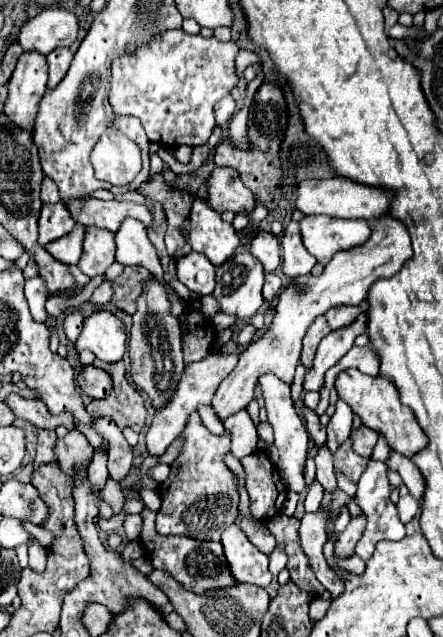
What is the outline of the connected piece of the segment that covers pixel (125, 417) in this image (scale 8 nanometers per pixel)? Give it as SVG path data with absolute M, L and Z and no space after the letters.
M97 361L97 365L113 373L113 391L109 397L87 405L91 407L91 415L107 415L107 417L113 417L113 421L119 427L131 427L135 431L141 431L145 425L147 410L139 391L131 387L125 379L123 361L121 363Z

